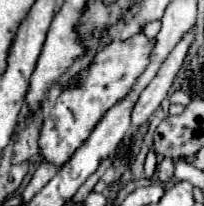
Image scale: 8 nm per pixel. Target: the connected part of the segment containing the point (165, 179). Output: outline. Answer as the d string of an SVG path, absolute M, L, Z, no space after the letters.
M163 159L159 165L157 165L157 179L163 183L163 185L169 185L171 179L173 179L173 159Z

